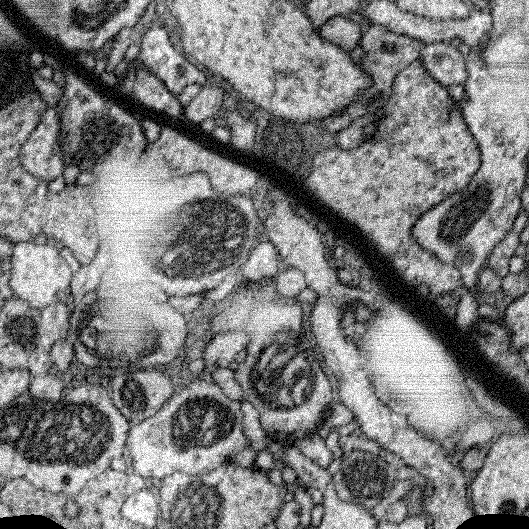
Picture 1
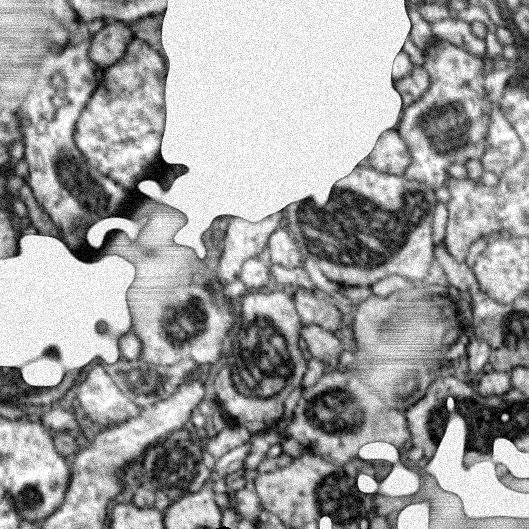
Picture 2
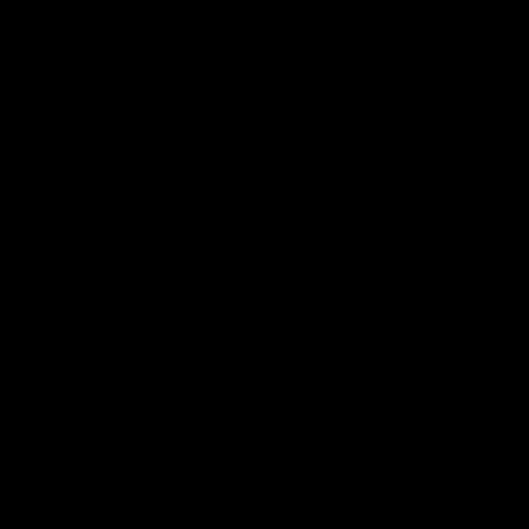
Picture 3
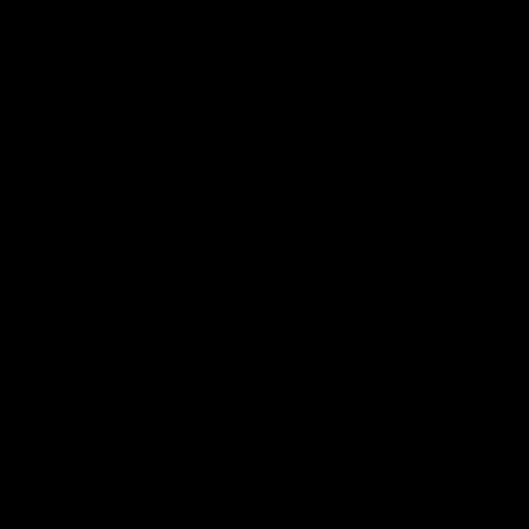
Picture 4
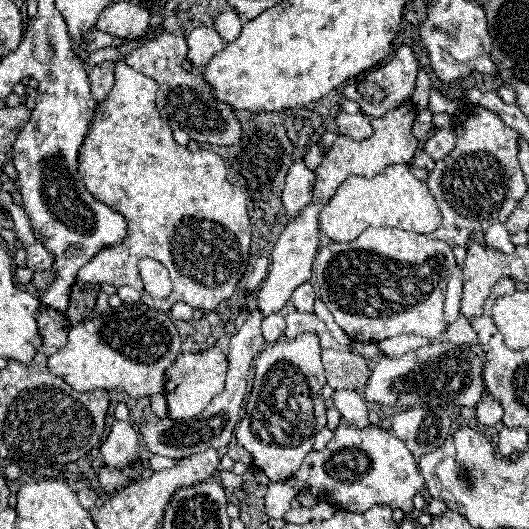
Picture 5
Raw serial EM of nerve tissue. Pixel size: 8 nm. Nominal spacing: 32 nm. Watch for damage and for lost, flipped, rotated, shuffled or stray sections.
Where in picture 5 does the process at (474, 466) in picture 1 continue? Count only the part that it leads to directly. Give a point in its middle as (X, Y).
(87, 497)

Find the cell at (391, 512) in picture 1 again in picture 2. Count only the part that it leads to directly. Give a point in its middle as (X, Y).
(144, 499)

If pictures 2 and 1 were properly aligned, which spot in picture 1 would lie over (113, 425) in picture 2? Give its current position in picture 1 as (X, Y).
(429, 435)

